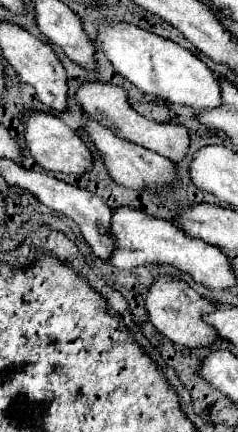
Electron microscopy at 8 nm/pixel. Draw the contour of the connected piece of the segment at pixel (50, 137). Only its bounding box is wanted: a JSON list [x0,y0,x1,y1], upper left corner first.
[23,111,93,175]

